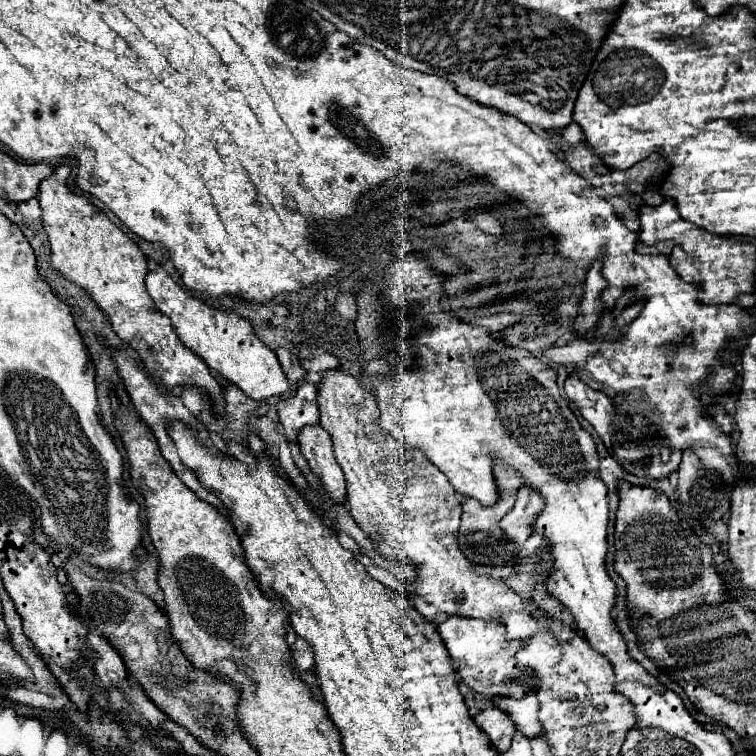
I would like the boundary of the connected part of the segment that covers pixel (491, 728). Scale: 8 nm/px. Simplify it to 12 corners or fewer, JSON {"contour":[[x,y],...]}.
{"contour":[[500,708],[474,716],[498,752],[510,748],[516,724]]}

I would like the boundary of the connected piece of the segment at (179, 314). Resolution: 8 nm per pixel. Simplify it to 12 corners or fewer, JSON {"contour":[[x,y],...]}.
{"contour":[[158,266],[146,288],[184,346],[252,400],[288,392],[276,354]]}

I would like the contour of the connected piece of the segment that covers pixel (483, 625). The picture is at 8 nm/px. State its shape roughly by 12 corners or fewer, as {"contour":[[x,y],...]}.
{"contour":[[496,620],[436,626],[456,672],[484,696],[536,692]]}

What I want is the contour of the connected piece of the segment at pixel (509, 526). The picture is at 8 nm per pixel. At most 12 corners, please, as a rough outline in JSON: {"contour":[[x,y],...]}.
{"contour":[[528,486],[518,490],[514,508],[500,520],[516,548],[532,534],[530,524],[544,500]]}

